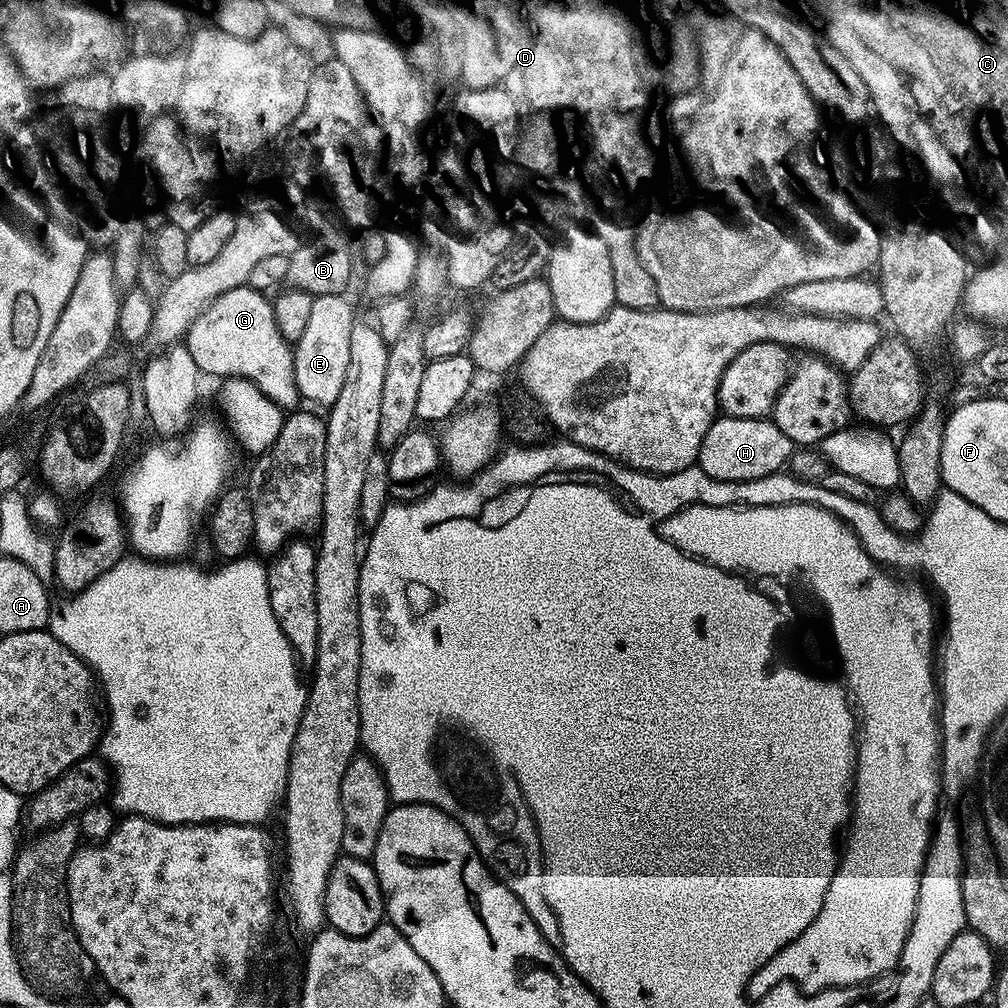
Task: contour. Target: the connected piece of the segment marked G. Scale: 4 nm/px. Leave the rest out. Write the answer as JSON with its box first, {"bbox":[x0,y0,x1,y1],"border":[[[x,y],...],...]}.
{"bbox":[186,286,301,410],"border":[[[247,286],[226,290],[226,294],[214,298],[210,306],[206,306],[206,310],[198,314],[198,318],[194,318],[186,333],[186,345],[190,356],[194,358],[198,372],[205,377],[208,375],[248,380],[280,410],[292,410],[301,403],[300,392],[295,385],[293,349],[278,334],[272,313],[272,300],[265,293],[257,292],[255,288]]]}

